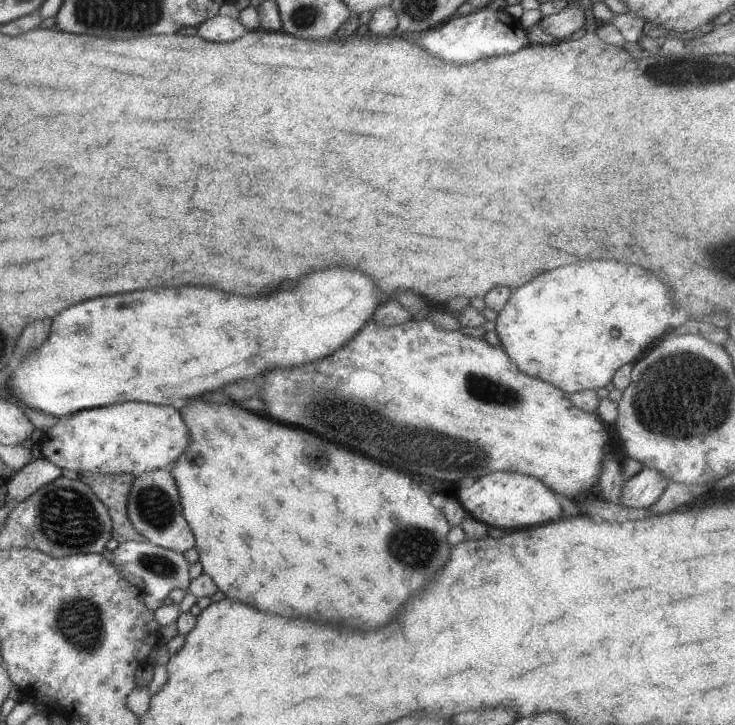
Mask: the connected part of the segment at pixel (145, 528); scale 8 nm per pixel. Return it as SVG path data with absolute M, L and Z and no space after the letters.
M169 467L135 477L129 492L128 518L134 530L150 544L181 553L196 546L194 533L184 518L180 493Z

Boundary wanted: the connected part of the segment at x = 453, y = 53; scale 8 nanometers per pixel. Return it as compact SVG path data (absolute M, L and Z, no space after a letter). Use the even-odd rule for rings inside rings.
M486 7L467 15L454 16L444 24L423 30L416 34L414 40L428 54L452 64L472 64L482 58L514 54L530 43L526 29L522 27L519 19L509 15L506 10L492 10Z

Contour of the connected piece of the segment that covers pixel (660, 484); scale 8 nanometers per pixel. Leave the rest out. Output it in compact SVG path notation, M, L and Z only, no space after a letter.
M643 468L622 486L618 503L626 508L648 509L664 494L668 484L670 480L662 472L654 468Z

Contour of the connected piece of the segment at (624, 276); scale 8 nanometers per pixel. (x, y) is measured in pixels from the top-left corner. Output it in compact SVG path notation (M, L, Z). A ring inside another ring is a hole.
M584 260L540 274L520 286L498 313L495 332L506 354L522 374L552 384L569 395L605 387L616 370L633 363L656 338L671 331L670 317L675 309L670 286L650 270L614 260Z

